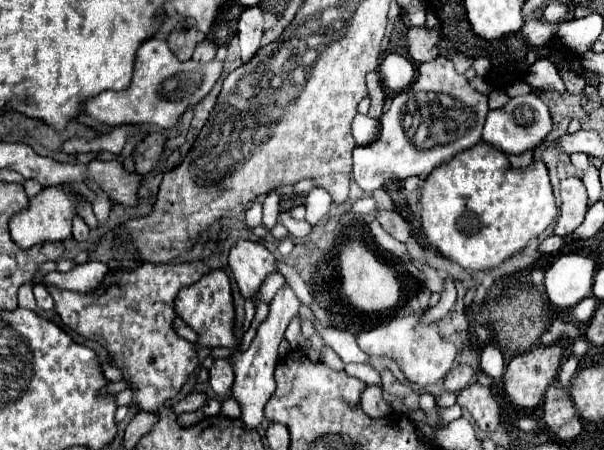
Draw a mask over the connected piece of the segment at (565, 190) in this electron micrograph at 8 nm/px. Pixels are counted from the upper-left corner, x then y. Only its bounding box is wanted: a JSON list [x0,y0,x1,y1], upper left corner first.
[554,177,588,237]

